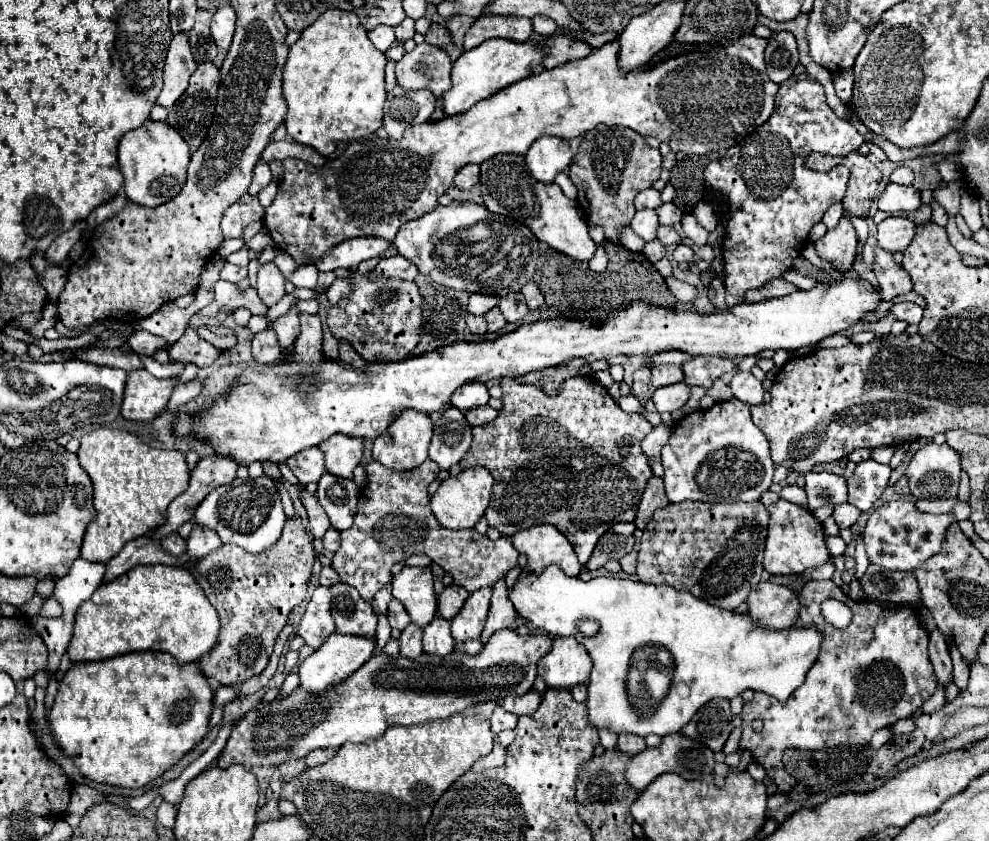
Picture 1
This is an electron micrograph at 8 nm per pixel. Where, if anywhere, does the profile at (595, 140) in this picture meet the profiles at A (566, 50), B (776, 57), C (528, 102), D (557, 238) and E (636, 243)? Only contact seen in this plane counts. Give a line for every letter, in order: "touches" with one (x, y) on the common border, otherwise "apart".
A: apart
B: apart
C: touches (616, 124)
D: touches (583, 212)
E: touches (622, 234)

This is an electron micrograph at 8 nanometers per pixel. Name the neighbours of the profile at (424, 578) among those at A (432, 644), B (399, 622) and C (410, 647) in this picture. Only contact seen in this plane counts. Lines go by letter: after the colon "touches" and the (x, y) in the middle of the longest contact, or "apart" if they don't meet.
A: touches (429, 622)
B: touches (403, 608)
C: touches (416, 625)

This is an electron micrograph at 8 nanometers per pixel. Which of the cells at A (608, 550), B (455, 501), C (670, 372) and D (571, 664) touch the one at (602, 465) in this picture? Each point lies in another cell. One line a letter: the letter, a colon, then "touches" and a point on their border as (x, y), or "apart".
A: touches (601, 536)
B: touches (492, 482)
C: apart
D: apart

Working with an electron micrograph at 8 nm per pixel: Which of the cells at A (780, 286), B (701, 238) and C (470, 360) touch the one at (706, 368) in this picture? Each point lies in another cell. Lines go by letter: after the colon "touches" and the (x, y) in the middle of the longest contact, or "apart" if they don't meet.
A: apart
B: apart
C: touches (709, 355)

